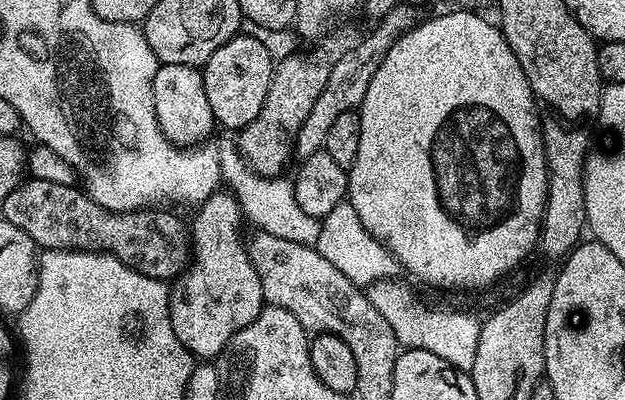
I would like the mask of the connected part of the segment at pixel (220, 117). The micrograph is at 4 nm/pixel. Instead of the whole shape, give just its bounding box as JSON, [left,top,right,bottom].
[205,32,275,132]

